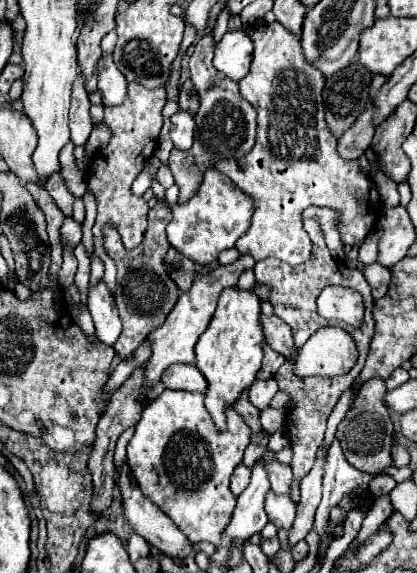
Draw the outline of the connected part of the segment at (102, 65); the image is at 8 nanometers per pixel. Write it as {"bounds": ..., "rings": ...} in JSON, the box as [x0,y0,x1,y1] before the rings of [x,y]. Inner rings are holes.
{"bounds":[98,57,128,107],"rings":[[[102,57],[98,63],[98,91],[102,93],[102,103],[104,107],[114,107],[118,103],[122,103],[128,95],[128,81],[126,77],[118,71],[118,67],[114,65],[112,57]]]}

